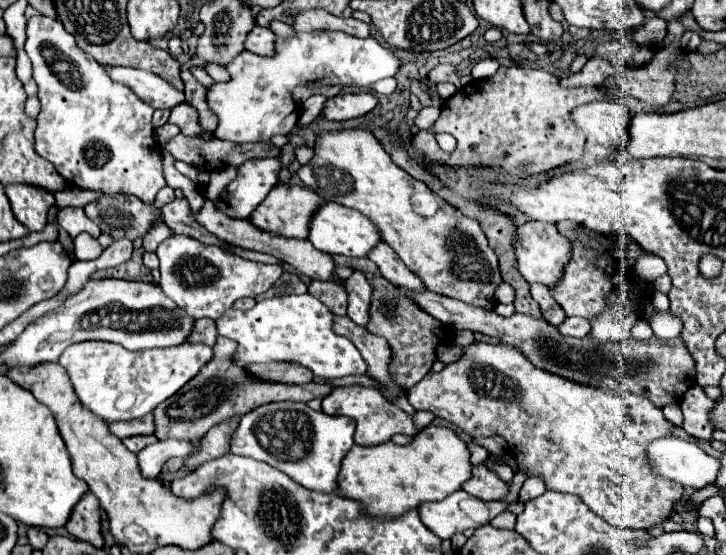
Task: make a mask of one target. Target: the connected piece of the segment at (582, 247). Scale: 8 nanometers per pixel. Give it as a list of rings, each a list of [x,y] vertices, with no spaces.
[[[568,220],[558,222],[556,228],[560,230],[560,234],[568,236],[568,240],[572,242],[572,260],[564,266],[564,272],[560,276],[560,280],[550,288],[552,290],[552,298],[562,306],[562,310],[566,312],[566,316],[582,316],[582,318],[592,318],[600,312],[604,312],[604,298],[610,290],[614,290],[614,284],[608,276],[608,272],[604,272],[604,268],[600,268],[596,264],[598,260],[598,252],[588,248],[586,244],[582,244],[582,238],[588,240],[598,240],[598,232],[592,232],[590,228],[584,228],[582,224],[572,224]]]

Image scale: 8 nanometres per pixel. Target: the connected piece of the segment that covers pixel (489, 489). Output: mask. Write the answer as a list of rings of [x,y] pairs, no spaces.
[[[474,466],[472,478],[462,484],[462,488],[484,502],[488,500],[502,500],[510,492],[510,484],[500,480],[494,472],[490,472],[486,466]]]

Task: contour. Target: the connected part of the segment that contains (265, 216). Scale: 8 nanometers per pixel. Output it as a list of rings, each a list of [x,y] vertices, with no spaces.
[[[276,184],[272,192],[264,198],[264,202],[258,204],[258,208],[248,218],[256,228],[286,236],[286,238],[306,238],[308,236],[308,222],[312,218],[312,212],[324,202],[316,192],[312,192],[306,186],[288,186],[288,184]]]

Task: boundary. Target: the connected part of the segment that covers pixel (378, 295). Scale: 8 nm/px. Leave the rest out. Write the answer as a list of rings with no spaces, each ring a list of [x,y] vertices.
[[[332,256],[336,266],[350,266],[352,270],[364,270],[370,284],[374,286],[372,294],[372,308],[370,308],[370,322],[366,330],[370,330],[376,336],[386,338],[386,342],[392,348],[390,358],[390,376],[400,384],[404,390],[412,388],[416,382],[420,382],[428,372],[432,362],[436,360],[436,344],[440,342],[440,336],[446,334],[446,328],[426,312],[422,312],[414,302],[410,302],[402,292],[398,292],[396,286],[392,286],[382,274],[378,272],[376,264],[368,258],[350,258],[350,256]]]

